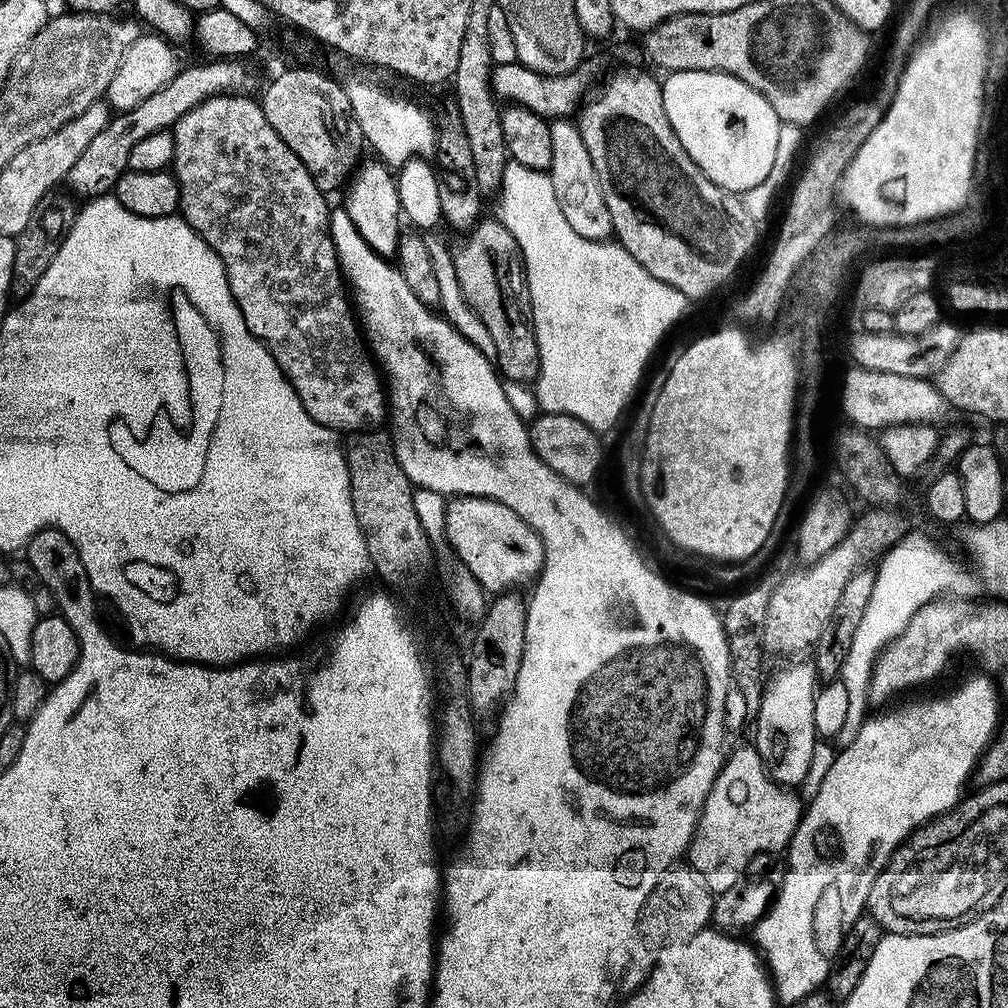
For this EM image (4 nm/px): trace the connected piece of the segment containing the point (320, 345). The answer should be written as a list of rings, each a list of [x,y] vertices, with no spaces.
[[[225,94],[212,96],[203,100],[198,106],[191,108],[178,122],[172,125],[172,163],[170,171],[176,178],[178,194],[180,195],[179,215],[201,238],[218,254],[224,267],[224,273],[230,286],[230,294],[255,340],[261,340],[270,350],[274,362],[284,372],[284,377],[298,394],[306,414],[314,418],[322,426],[331,428],[337,433],[355,434],[361,430],[372,430],[383,425],[386,420],[386,384],[382,379],[381,369],[378,367],[367,343],[362,339],[362,328],[358,323],[357,313],[354,311],[353,301],[350,299],[349,289],[346,287],[346,277],[340,271],[340,258],[332,241],[330,231],[330,207],[325,193],[314,182],[311,172],[308,171],[299,158],[278,138],[274,126],[266,122],[266,114],[262,110],[259,99],[248,94]]]

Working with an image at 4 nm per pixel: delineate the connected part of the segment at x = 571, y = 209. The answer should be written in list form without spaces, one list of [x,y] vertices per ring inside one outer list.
[[[556,118],[549,123],[548,137],[552,164],[546,171],[552,177],[558,206],[562,206],[562,218],[566,218],[566,222],[570,222],[570,227],[582,234],[582,238],[607,241],[613,235],[610,210],[606,206],[606,198],[602,194],[600,179],[590,158],[590,150],[586,150],[586,142],[582,142],[579,127],[571,119]]]

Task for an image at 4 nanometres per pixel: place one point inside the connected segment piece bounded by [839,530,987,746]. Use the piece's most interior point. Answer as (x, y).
(914, 571)

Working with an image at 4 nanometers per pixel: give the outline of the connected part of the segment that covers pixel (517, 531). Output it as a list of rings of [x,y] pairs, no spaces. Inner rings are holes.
[[[456,496],[447,501],[447,508],[445,510],[445,537],[447,543],[452,543],[452,548],[461,556],[463,567],[467,568],[473,576],[476,577],[476,581],[479,582],[480,587],[484,589],[485,593],[488,594],[500,594],[505,590],[503,588],[516,588],[519,584],[531,585],[533,581],[539,577],[540,569],[543,568],[545,558],[544,558],[544,543],[540,541],[539,531],[535,527],[532,528],[511,508],[508,504],[503,504],[500,500],[491,500],[488,496]]]

